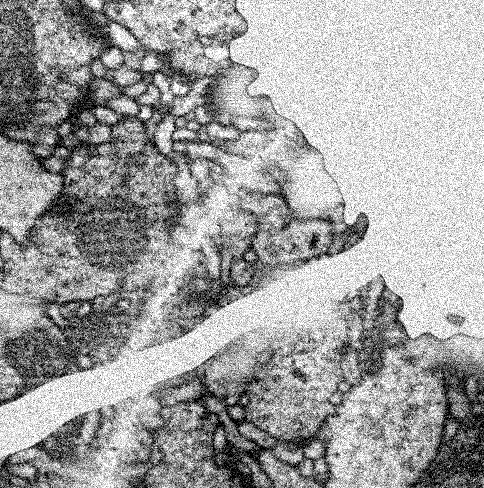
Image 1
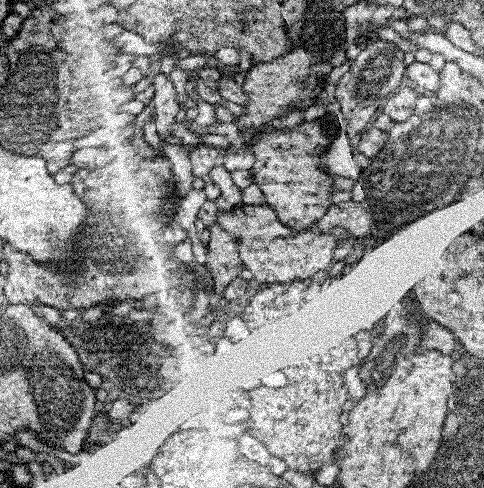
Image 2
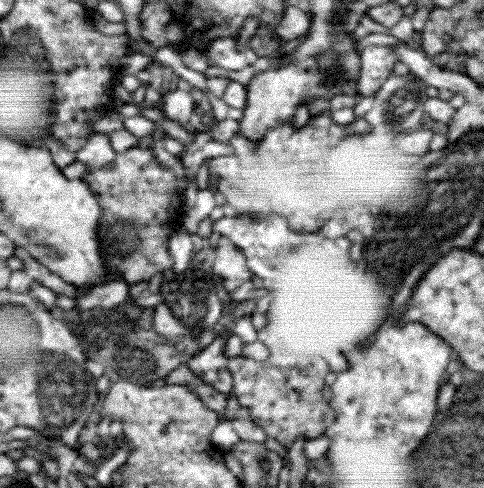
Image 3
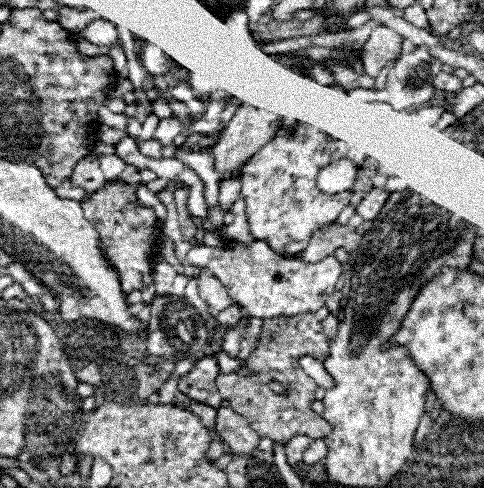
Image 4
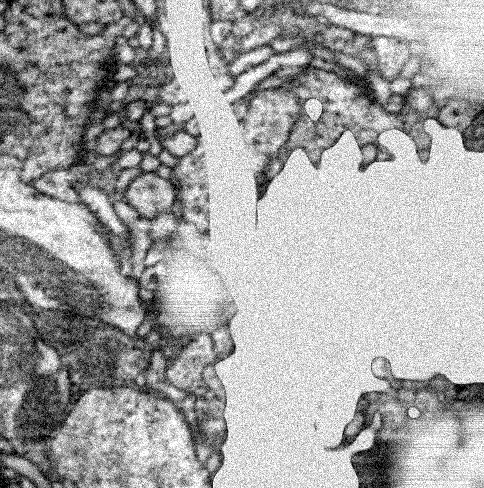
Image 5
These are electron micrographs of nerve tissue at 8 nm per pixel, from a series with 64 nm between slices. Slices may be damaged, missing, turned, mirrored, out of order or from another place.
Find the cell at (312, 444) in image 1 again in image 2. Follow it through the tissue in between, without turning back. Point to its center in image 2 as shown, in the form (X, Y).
(328, 474)

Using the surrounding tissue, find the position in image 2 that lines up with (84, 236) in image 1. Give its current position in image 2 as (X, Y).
(87, 243)

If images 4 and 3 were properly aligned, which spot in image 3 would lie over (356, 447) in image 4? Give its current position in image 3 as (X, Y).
(369, 426)

